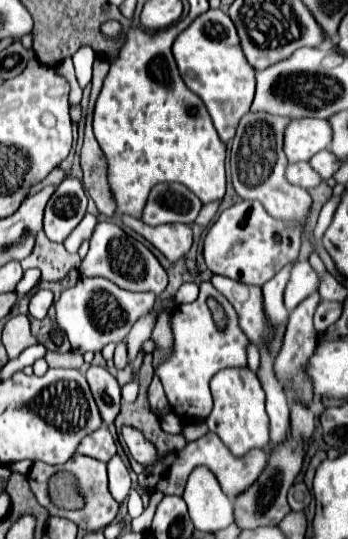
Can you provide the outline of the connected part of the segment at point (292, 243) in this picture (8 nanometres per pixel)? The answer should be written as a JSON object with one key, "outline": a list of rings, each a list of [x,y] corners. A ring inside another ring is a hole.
{"outline":[[[240,201],[224,209],[204,239],[204,261],[212,273],[258,287],[270,281],[284,265],[294,263],[298,251],[298,227],[286,225],[286,221],[274,221],[258,201]]]}

